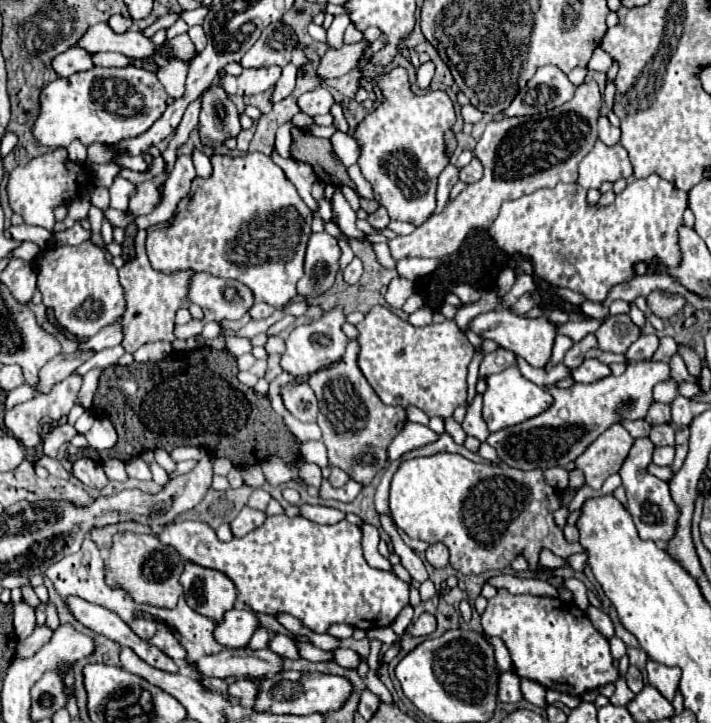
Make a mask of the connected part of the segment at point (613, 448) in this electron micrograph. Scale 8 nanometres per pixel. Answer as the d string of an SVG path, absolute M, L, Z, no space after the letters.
M615 424L607 428L577 460L575 466L583 472L585 484L599 490L601 484L615 472L619 472L627 452L633 446L631 434L621 426Z

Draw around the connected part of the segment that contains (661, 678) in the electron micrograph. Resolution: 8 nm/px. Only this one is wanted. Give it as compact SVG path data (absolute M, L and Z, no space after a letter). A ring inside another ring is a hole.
M649 660L647 662L647 680L651 686L655 686L663 698L667 698L669 702L673 702L675 692L677 692L677 684L679 684L679 668L669 668L669 666L661 666L659 662Z

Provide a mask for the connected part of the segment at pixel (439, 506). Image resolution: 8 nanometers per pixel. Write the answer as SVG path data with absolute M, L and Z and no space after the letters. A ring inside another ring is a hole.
M439 452L435 456L427 456L427 458L413 458L413 460L407 460L399 466L399 470L395 472L393 476L393 482L391 482L391 516L397 524L397 528L401 528L407 536L411 538L419 538L419 540L425 540L429 544L435 544L435 542L443 542L447 548L449 548L449 564L459 570L461 574L481 574L485 570L503 570L505 566L509 566L517 556L523 556L529 564L529 570L531 572L543 572L541 566L539 566L539 554L543 548L551 550L555 556L567 560L571 554L577 554L577 552L585 552L585 548L579 544L579 542L567 542L565 536L563 536L563 530L555 524L553 520L553 512L561 508L561 496L557 492L557 488L549 486L543 478L543 472L541 470L531 470L531 472L525 472L525 470L515 470L515 468L509 468L509 466L497 466L497 464L475 464L459 454L449 454L449 452ZM509 496L515 496L515 506L517 508L511 508L509 504L513 502L513 498Z

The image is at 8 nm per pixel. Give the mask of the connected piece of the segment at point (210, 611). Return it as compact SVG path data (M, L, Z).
M191 562L185 564L181 586L189 607L213 622L221 622L223 614L233 608L237 598L235 584L227 576Z

